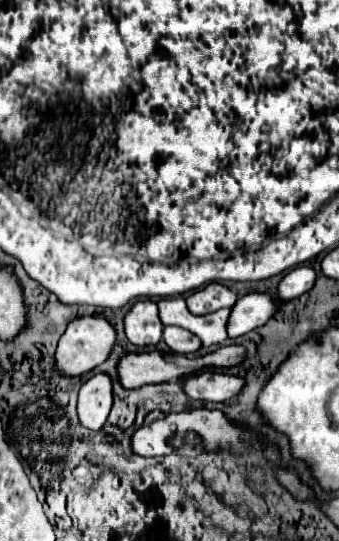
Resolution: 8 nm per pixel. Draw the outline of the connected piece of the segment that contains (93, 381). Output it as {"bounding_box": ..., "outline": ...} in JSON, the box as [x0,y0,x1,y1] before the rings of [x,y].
{"bounding_box":[77,372,113,430],"outline":[[[99,372],[93,378],[89,378],[79,390],[79,404],[77,404],[79,422],[85,428],[101,430],[101,426],[109,416],[111,406],[113,406],[111,378]]]}

